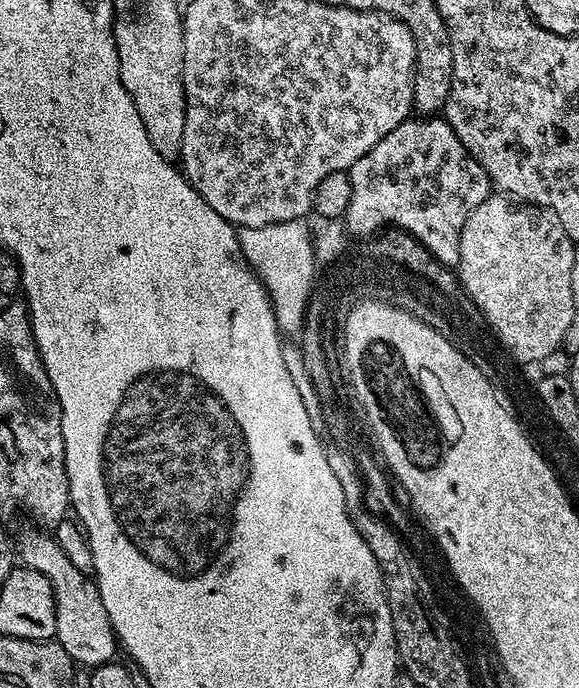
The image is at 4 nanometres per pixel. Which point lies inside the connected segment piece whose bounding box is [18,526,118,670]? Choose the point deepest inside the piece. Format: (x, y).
(83, 629)

